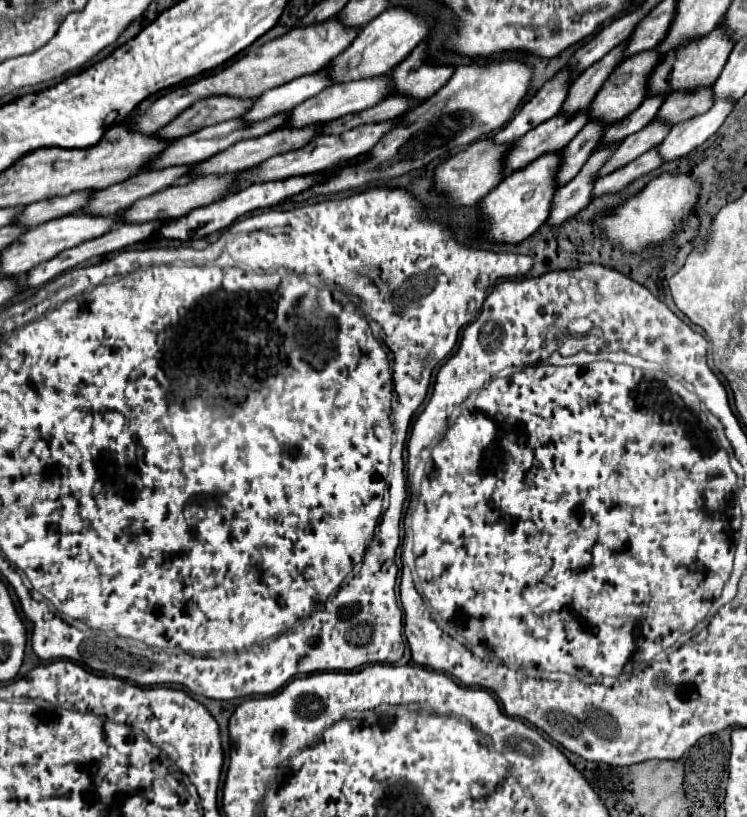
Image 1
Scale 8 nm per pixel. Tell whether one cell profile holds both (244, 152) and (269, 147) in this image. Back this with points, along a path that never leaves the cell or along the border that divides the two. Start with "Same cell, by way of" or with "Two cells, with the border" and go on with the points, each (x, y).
Same cell, by way of (259, 147)

